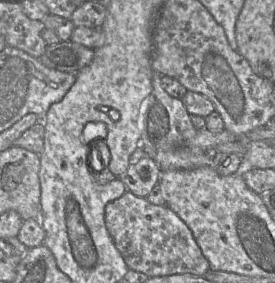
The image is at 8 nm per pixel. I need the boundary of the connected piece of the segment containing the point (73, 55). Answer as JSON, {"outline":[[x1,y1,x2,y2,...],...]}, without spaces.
{"outline":[[69,40,47,45,40,61,50,69,78,74,93,58,93,49]]}

